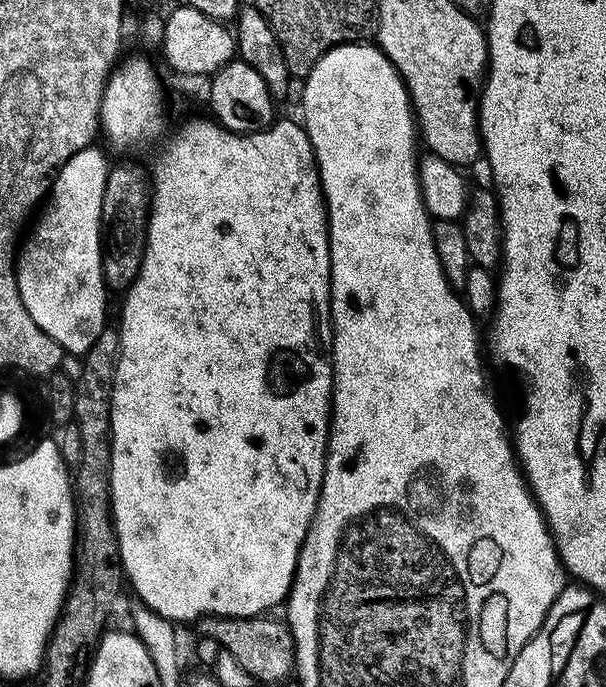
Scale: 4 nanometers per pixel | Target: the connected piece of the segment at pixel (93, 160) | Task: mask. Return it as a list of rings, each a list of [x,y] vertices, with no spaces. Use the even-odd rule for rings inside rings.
[[[93,146],[78,150],[74,158],[70,158],[56,174],[52,187],[46,197],[46,203],[39,213],[40,221],[32,233],[27,233],[16,261],[16,281],[22,302],[26,310],[30,310],[30,318],[58,342],[65,353],[83,357],[90,346],[94,346],[94,338],[102,334],[106,327],[104,320],[104,271],[102,270],[102,254],[100,253],[100,219],[102,218],[102,194],[106,190],[106,178],[110,171],[110,163]]]

